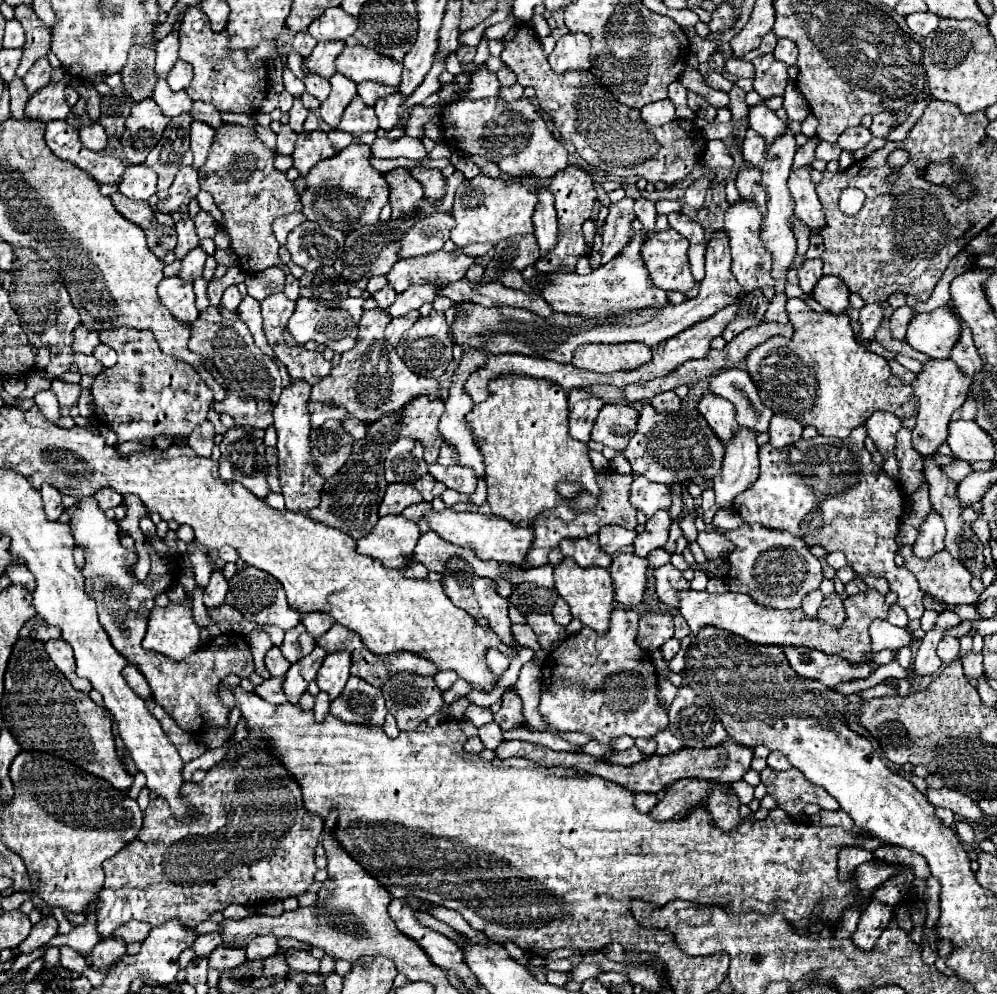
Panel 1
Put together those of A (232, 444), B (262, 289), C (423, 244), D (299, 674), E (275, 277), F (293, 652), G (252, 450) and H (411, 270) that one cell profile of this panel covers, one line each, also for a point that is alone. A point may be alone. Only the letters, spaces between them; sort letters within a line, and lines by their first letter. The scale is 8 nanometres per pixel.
A G
B E
C
D
F
H

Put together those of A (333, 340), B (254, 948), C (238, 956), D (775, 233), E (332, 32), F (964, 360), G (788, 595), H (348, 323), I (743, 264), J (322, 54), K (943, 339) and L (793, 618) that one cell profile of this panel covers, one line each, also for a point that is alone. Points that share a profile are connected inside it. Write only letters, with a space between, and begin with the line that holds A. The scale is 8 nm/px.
A H
B
C
D
E
F
G
I
J
K
L

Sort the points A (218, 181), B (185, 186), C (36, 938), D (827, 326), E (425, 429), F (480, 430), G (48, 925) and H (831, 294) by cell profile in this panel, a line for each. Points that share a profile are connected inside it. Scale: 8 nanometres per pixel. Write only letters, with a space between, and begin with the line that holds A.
A
B
C G
D
E
F
H

